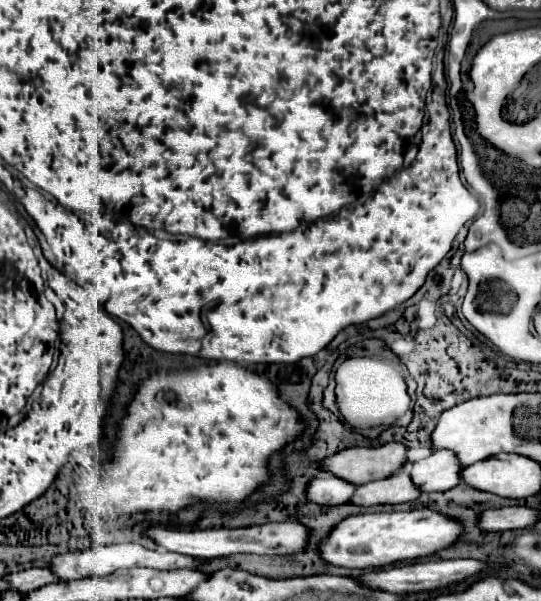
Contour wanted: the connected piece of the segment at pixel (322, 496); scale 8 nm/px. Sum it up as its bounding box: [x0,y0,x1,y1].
[305,476,355,506]

